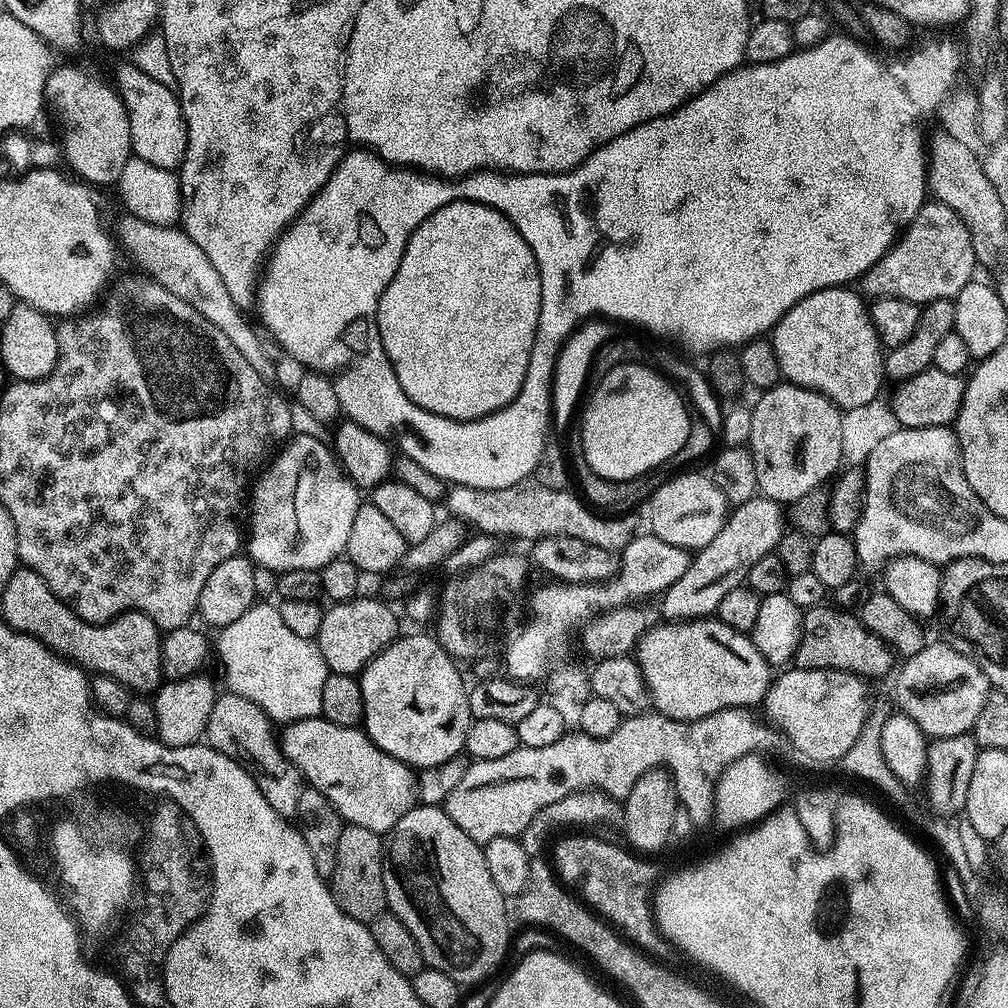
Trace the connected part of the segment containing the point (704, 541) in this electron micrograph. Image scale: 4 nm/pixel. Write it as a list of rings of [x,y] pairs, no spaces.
[[[684,470],[673,480],[657,483],[647,501],[648,520],[652,523],[651,535],[662,538],[662,542],[670,542],[670,546],[678,546],[689,550],[699,550],[714,542],[714,534],[722,530],[728,518],[730,505],[722,494],[722,490],[712,480],[711,475],[696,470]]]

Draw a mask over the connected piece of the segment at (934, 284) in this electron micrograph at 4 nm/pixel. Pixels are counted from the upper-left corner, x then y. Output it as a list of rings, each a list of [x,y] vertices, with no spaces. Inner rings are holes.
[[[925,202],[914,219],[899,233],[888,253],[862,277],[869,297],[897,296],[918,305],[931,300],[952,300],[974,279],[978,265],[970,230],[960,215],[945,204]]]

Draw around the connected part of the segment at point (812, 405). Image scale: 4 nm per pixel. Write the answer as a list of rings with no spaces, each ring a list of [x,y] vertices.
[[[779,382],[765,389],[751,414],[748,447],[754,458],[757,491],[787,506],[810,490],[821,487],[841,467],[841,409],[824,393]]]

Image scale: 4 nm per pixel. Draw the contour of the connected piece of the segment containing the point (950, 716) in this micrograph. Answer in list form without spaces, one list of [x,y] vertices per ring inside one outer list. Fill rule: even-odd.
[[[930,642],[918,654],[907,657],[900,668],[900,677],[896,680],[896,700],[899,711],[907,713],[911,720],[923,730],[929,738],[950,738],[954,734],[971,733],[978,713],[986,702],[990,685],[986,674],[970,658],[966,658],[958,650],[954,650],[951,643],[936,644]]]

